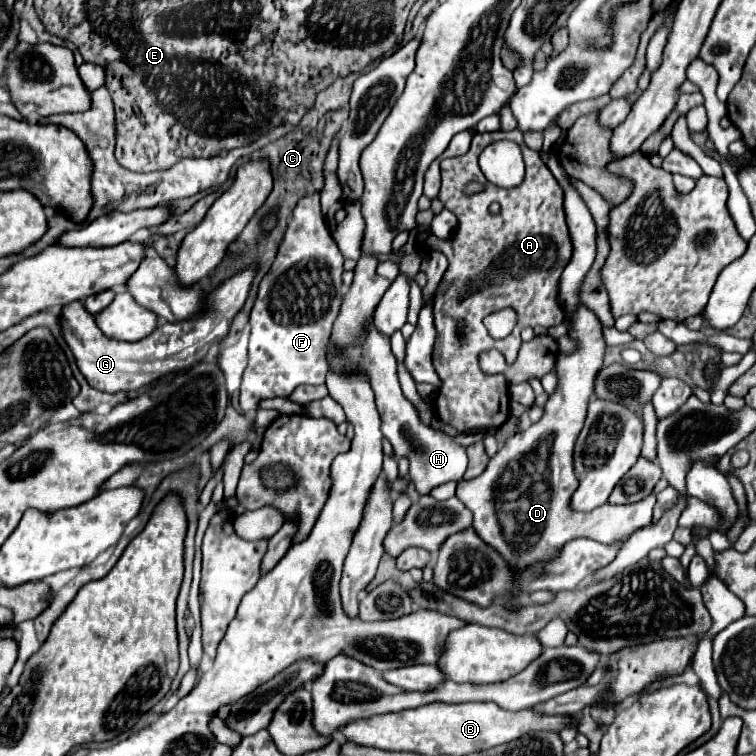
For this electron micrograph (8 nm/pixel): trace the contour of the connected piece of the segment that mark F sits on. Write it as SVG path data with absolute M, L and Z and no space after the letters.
M310 194L298 202L270 272L262 278L250 324L248 366L240 386L240 408L256 412L258 402L290 396L302 384L324 384L328 372L326 346L342 304L344 258L326 228L320 196Z

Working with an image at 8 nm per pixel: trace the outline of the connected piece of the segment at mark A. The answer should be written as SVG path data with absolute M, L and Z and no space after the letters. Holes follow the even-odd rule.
M512 130L512 132L486 132L486 134L476 134L472 140L472 146L468 150L468 154L464 156L456 156L456 158L448 158L442 162L442 190L438 196L444 204L444 208L448 208L450 212L456 214L458 218L458 226L456 232L448 238L448 240L440 240L434 234L430 234L420 248L424 252L432 252L438 250L448 258L448 270L440 282L440 286L436 288L434 294L434 326L436 326L436 344L434 344L434 352L432 352L432 360L434 360L434 368L436 374L442 380L442 388L436 394L436 412L438 418L450 426L454 426L458 432L470 432L470 430L480 430L480 428L500 428L508 416L510 416L510 396L508 396L508 388L506 388L506 376L504 374L484 374L478 368L478 354L490 348L496 348L504 354L508 364L514 364L516 354L520 350L520 330L526 326L558 326L562 322L562 306L558 302L558 290L560 290L560 276L564 266L570 262L570 254L572 254L572 244L570 244L570 236L568 236L568 226L566 226L566 218L564 218L564 208L562 208L562 188L560 184L554 180L554 176L550 174L550 170L546 168L546 164L542 162L542 158L538 156L538 152L530 150L528 146L524 146L522 140L522 132L520 130ZM496 140L512 140L520 146L522 156L524 156L524 164L526 164L526 176L522 180L520 186L514 188L500 188L494 186L492 182L486 180L486 176L482 174L482 170L478 168L478 156L480 152L496 142ZM466 182L482 182L486 186L484 192L480 194L472 194L472 196L464 196L462 188L466 186ZM498 202L500 204L500 212L498 214L490 214L490 204ZM504 308L512 308L518 314L518 322L514 326L514 330L502 338L502 340L494 340L486 328L482 328L482 320L498 310ZM458 320L462 320L466 324L462 336L458 334Z

